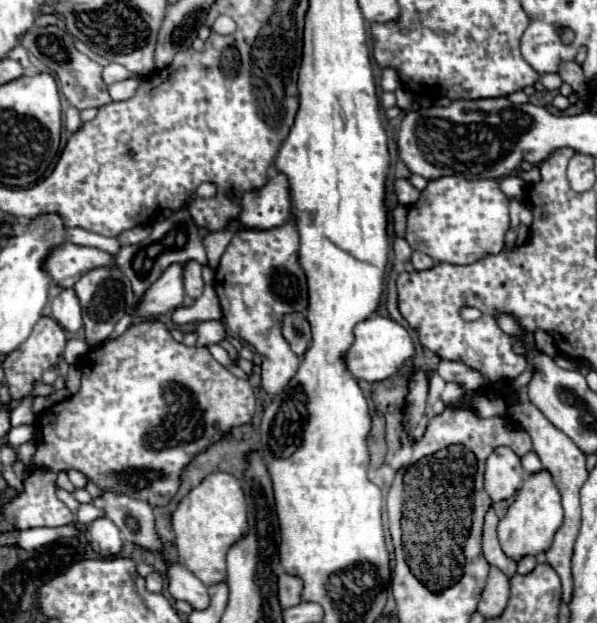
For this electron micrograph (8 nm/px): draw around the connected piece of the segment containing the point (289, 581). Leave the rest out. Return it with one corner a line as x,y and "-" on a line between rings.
282,573
278,579
278,599
280,607
294,607
300,603
300,591
302,591
302,581
298,577

